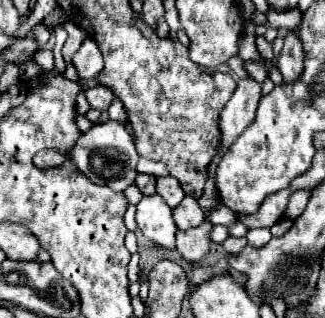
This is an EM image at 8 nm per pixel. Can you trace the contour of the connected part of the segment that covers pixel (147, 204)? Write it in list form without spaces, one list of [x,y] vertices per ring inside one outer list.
[[[159,194],[143,196],[137,204],[137,228],[143,236],[163,248],[175,248],[175,232],[177,226],[173,224],[171,208],[161,200]]]

